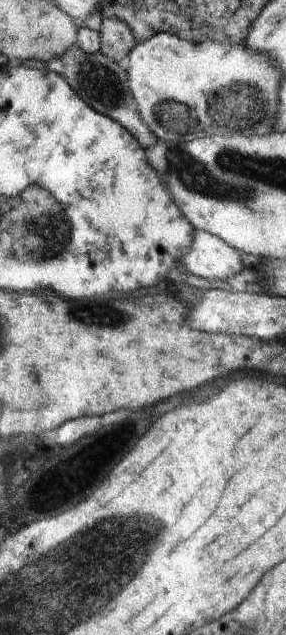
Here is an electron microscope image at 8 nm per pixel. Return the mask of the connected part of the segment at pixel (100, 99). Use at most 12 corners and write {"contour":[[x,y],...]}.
{"contour":[[76,43],[61,75],[91,109],[144,148],[159,141],[123,64]]}

